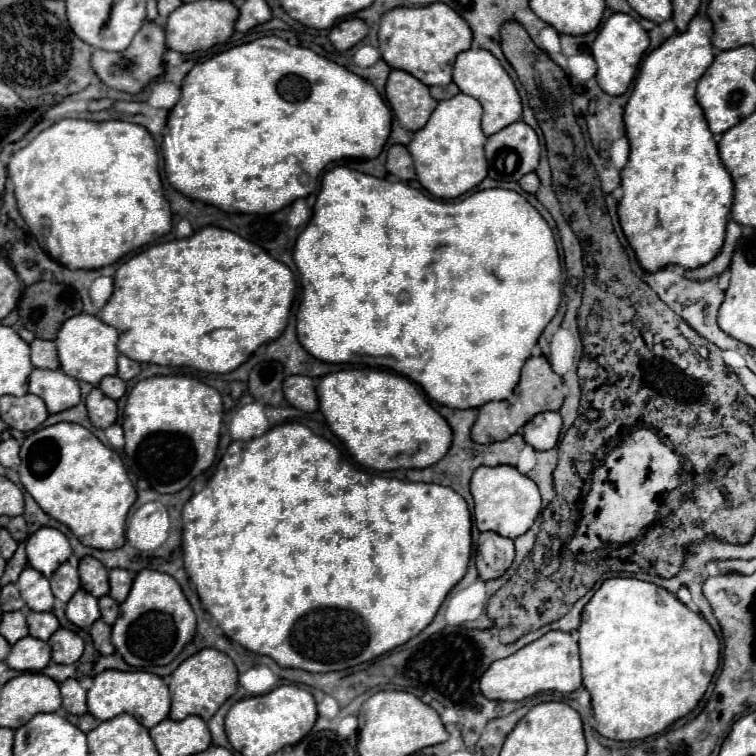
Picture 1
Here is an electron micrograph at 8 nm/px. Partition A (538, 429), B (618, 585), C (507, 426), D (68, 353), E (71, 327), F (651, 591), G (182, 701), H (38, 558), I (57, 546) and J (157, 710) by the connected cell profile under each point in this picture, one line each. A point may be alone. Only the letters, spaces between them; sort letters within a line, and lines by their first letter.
A
B F
C
D E
G
H I
J

